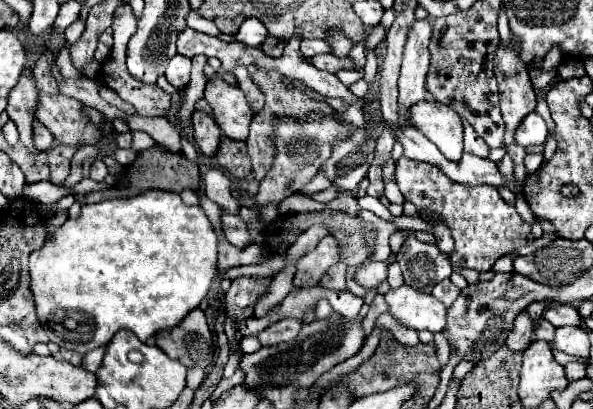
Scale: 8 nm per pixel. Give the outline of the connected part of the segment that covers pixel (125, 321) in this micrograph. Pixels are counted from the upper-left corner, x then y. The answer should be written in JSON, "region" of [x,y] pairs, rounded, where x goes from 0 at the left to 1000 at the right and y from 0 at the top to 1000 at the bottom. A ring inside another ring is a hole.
{"region":[[[250,465],[250,469],[233,474],[226,484],[192,484],[192,489],[172,489],[165,499],[142,499],[132,533],[115,533],[101,557],[94,557],[88,567],[88,577],[74,592],[74,601],[67,611],[51,621],[51,709],[57,724],[61,758],[64,758],[67,797],[78,807],[84,836],[98,841],[101,851],[125,856],[135,866],[145,866],[165,846],[182,841],[202,802],[216,802],[236,826],[236,836],[250,836],[253,826],[260,826],[260,817],[283,807],[283,802],[293,802],[347,724],[347,714],[351,714],[351,704],[354,704],[354,694],[368,665],[364,660],[364,641],[368,641],[368,611],[364,606],[368,606],[364,567],[361,567],[354,538],[347,533],[344,513],[337,504],[314,504],[307,494],[304,474],[297,474],[297,469]]]}

